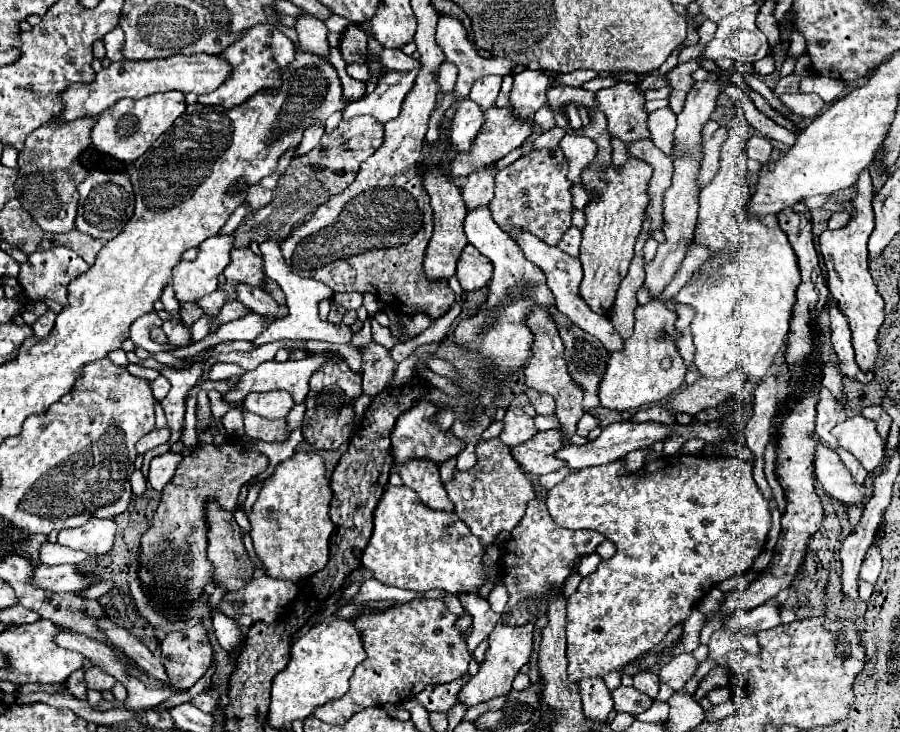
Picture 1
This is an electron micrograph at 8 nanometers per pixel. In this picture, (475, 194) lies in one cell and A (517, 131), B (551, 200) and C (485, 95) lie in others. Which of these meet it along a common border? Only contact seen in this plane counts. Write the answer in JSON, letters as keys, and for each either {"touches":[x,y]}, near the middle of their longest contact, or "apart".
{"A":{"touches":[477,169]},"B":{"touches":[493,189]},"C":"apart"}

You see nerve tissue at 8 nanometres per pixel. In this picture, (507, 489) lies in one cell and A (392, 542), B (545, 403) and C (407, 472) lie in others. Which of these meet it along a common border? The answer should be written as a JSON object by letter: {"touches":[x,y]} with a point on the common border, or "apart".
{"A":{"touches":[469,528]},"B":"apart","C":{"touches":[449,497]}}

